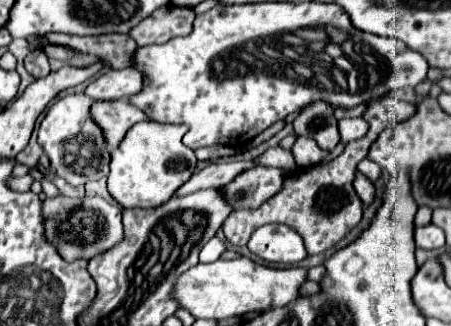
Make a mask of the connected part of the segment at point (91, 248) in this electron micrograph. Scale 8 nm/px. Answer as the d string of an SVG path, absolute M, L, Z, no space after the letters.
M54 196L42 202L42 216L44 216L44 238L46 242L54 244L58 254L66 262L86 260L90 262L94 256L112 250L122 242L122 210L114 204L108 204L104 198L70 198L70 196Z

